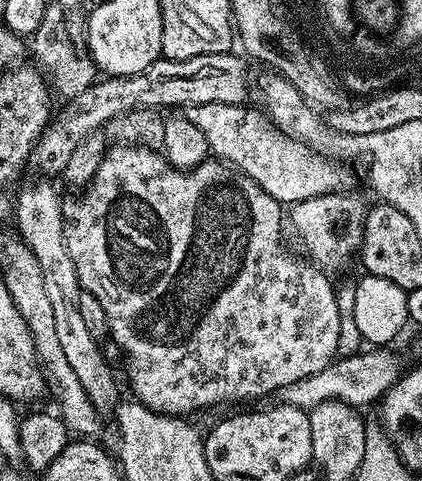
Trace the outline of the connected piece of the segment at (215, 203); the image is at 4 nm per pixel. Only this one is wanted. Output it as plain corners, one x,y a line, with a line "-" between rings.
113,144
102,159
101,166
77,201
64,201
64,238
70,259
76,268
83,292
94,295
106,311
111,340
120,344
128,356
128,377
132,380
135,400
156,413
192,415
211,405
232,405
235,401
252,401
255,397
279,394
290,383
298,383
326,366
337,356
338,319
342,306
336,302
336,293
328,282
325,270
284,253
280,245
281,202
262,191
254,179
228,164
227,161
209,159
191,171
176,169
165,159
163,152
144,149
138,145

